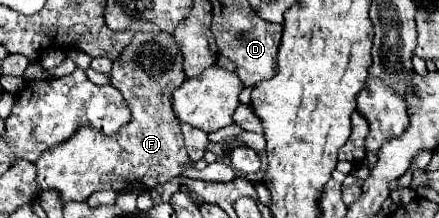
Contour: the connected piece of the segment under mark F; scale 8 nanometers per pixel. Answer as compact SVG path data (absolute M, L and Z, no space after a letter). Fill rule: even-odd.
M137 32L131 38L131 44L121 52L119 60L113 62L113 68L109 72L111 86L115 86L123 98L127 100L127 106L131 108L131 122L125 124L125 128L119 128L115 136L105 136L103 132L95 132L95 128L79 128L71 140L57 144L55 148L49 148L41 154L41 158L35 162L37 166L37 184L41 190L45 188L57 188L61 192L61 198L65 202L83 202L93 192L103 190L111 184L111 188L117 190L153 190L157 184L165 184L185 172L183 164L191 162L183 144L183 134L179 128L179 120L173 116L171 110L171 92L179 88L185 80L183 72L183 54L179 50L179 44L175 42L173 34L159 32L159 34L145 34Z

